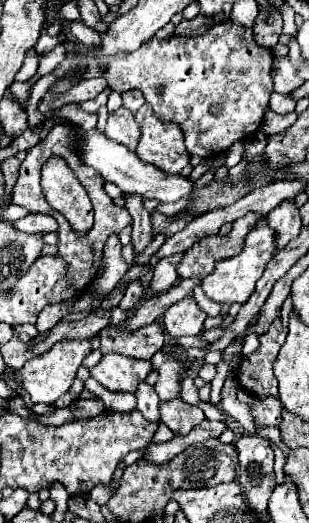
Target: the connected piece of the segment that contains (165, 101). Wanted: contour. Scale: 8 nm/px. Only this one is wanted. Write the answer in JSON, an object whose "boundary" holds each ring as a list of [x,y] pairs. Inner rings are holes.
{"boundary":[[[228,20],[214,24],[200,36],[170,36],[164,40],[158,40],[154,36],[134,52],[114,54],[104,72],[104,78],[108,80],[108,86],[120,94],[128,90],[140,90],[160,120],[170,120],[180,126],[180,130],[184,132],[186,150],[190,154],[198,154],[200,158],[212,158],[226,152],[234,142],[244,140],[258,130],[262,116],[268,108],[270,92],[274,90],[270,76],[272,60],[272,50],[258,46],[250,28]],[[158,84],[164,86],[162,94],[156,94],[154,90]]]}

